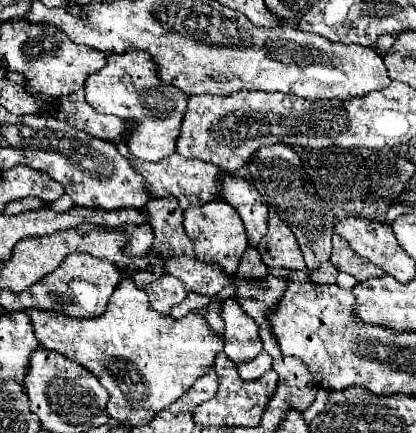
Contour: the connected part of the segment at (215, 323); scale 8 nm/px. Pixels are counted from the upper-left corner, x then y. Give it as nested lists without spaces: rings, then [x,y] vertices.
[[[214,300],[208,308],[204,308],[204,310],[192,310],[192,312],[198,314],[198,316],[202,316],[206,320],[206,324],[210,326],[210,330],[214,330],[216,334],[224,334],[224,320],[220,316],[222,302],[216,302]]]

